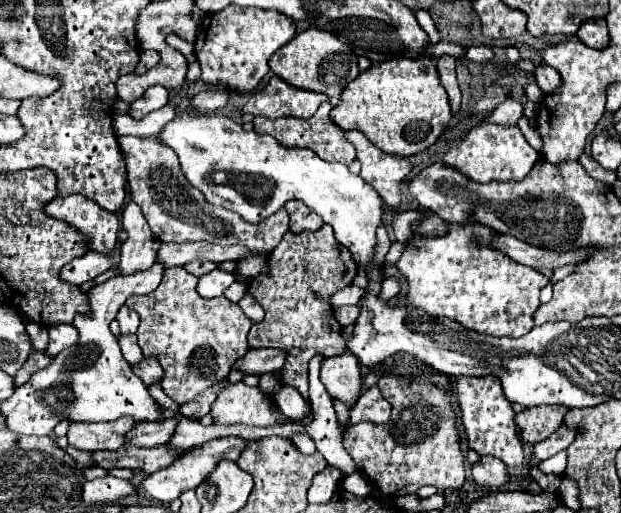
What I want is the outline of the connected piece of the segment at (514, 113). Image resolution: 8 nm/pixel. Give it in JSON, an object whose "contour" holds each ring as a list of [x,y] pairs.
{"contour":[[[509,98],[507,102],[503,102],[499,108],[495,108],[493,112],[485,114],[481,122],[477,124],[501,124],[501,126],[517,126],[519,118],[523,116],[523,106],[519,102],[515,102],[513,98]]]}

